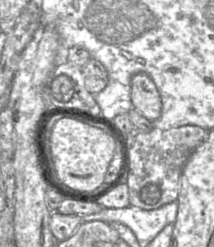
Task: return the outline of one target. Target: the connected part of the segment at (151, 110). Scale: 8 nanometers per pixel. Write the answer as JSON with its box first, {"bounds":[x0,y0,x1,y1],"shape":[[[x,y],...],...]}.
{"bounds":[131,72,161,121],"shape":[[[139,72],[131,79],[132,106],[149,121],[155,121],[161,115],[160,94],[151,77]]]}

